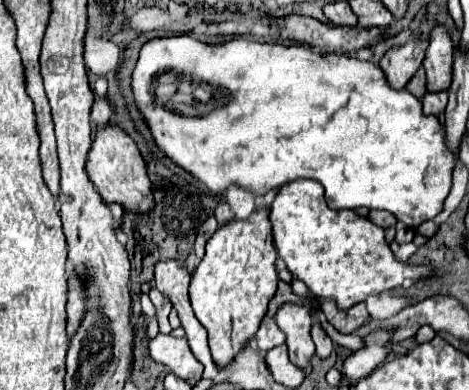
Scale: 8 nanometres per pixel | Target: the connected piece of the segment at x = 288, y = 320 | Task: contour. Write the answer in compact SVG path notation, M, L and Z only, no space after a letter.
M284 303L276 311L276 323L286 333L286 345L290 349L290 361L302 369L310 367L314 355L314 343L310 337L312 315L298 303Z

